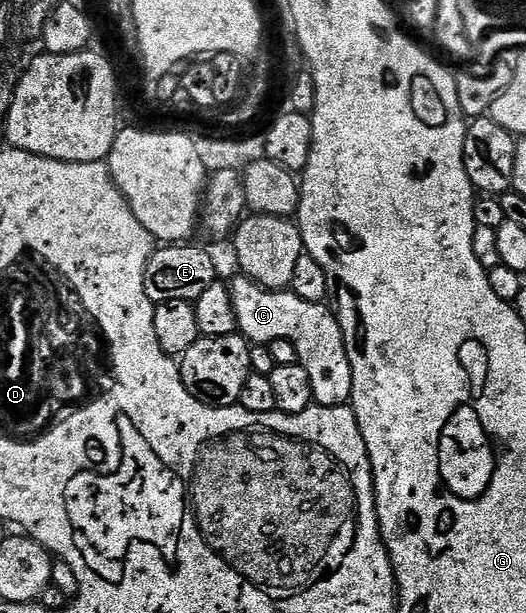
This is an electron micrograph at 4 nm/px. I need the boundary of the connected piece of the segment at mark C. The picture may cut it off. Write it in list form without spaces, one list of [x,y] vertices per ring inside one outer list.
[[[238,277],[230,280],[229,286],[233,297],[233,309],[237,313],[238,334],[242,335],[252,345],[270,345],[278,339],[287,339],[295,347],[295,358],[309,373],[309,381],[313,381],[313,397],[321,407],[341,407],[351,402],[353,377],[349,357],[345,349],[345,341],[341,333],[339,320],[335,318],[334,310],[326,302],[314,303],[297,297],[294,291],[267,291],[257,285],[252,279]]]

